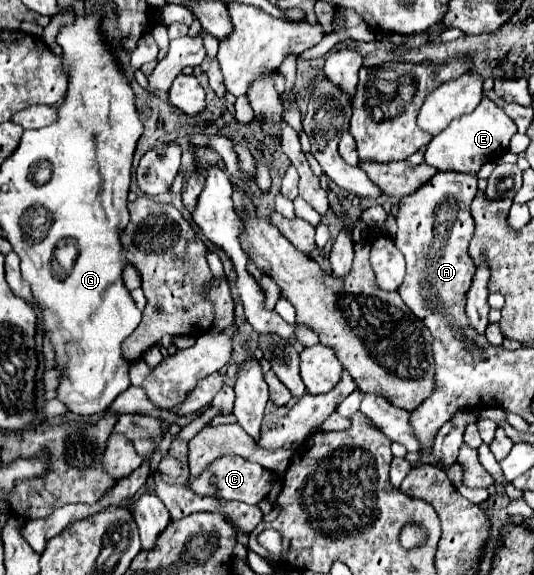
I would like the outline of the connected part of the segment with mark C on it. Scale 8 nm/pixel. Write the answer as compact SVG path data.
M221 456L221 460L213 460L213 464L209 464L209 472L205 472L205 476L197 476L197 480L187 482L187 486L199 496L217 496L223 500L239 500L245 504L257 504L259 500L267 496L271 488L269 478L271 478L269 470L263 468L261 464L249 462L241 456Z

